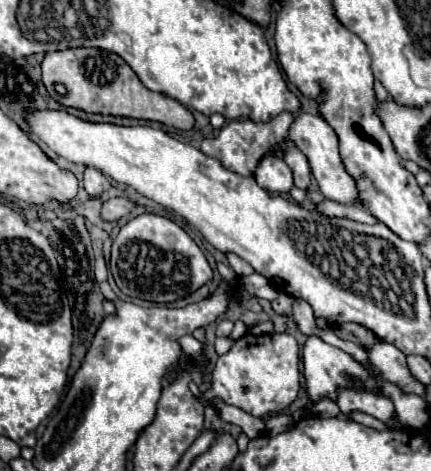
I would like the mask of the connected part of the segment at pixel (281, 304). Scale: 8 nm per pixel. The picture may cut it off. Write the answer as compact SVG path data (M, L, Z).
M281 293L271 305L273 305L273 309L275 309L277 313L281 313L281 315L291 315L291 303L293 303L293 297L289 297L287 293Z

